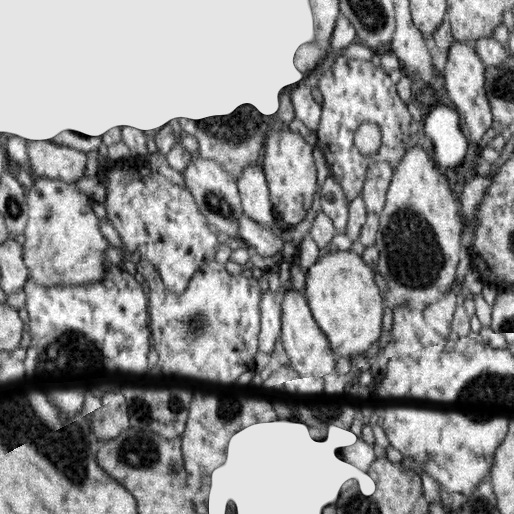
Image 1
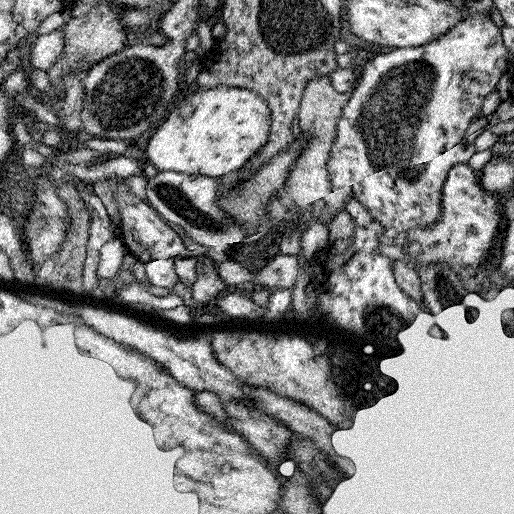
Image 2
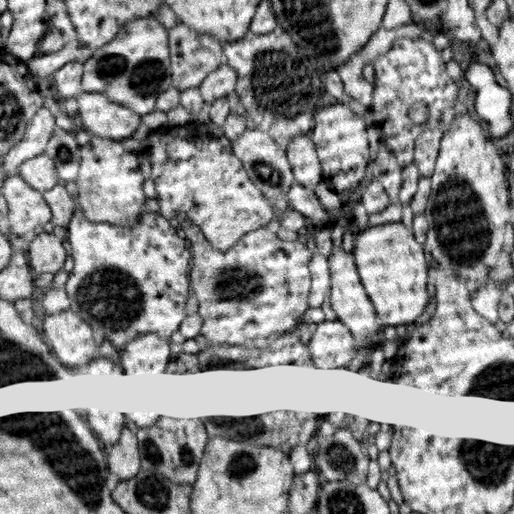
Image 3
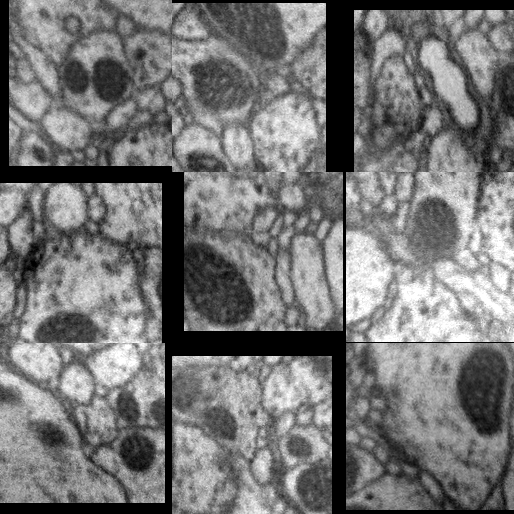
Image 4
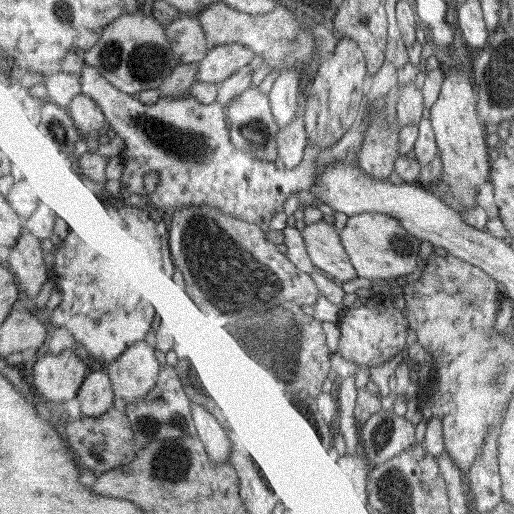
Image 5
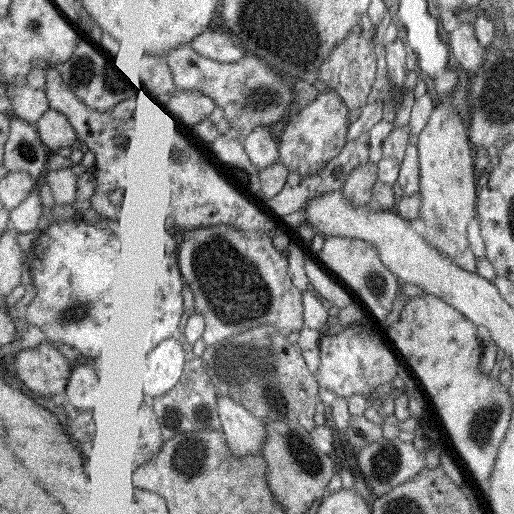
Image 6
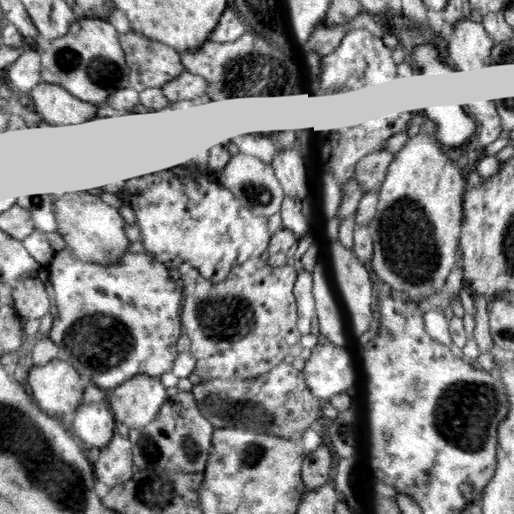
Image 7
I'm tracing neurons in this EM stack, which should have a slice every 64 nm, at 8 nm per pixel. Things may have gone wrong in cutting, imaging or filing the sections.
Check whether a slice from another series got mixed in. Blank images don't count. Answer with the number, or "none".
2

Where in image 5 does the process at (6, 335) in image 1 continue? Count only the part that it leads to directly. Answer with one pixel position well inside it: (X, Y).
(27, 259)

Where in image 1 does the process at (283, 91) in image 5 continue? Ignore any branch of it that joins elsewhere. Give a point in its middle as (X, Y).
(257, 202)

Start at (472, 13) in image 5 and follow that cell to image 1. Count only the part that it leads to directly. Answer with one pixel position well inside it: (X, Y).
(465, 73)

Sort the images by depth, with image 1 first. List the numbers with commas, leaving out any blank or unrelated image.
1, 3, 7, 4, 6, 5

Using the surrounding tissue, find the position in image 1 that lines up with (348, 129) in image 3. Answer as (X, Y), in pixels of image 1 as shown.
(298, 153)

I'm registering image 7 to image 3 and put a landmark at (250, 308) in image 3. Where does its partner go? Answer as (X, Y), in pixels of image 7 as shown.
(239, 343)

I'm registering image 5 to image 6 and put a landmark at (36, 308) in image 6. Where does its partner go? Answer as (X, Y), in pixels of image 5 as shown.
(59, 313)

